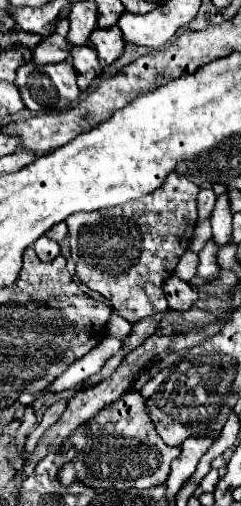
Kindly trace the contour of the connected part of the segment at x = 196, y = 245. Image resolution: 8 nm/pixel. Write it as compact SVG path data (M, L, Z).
M203 219L203 221L197 223L197 229L195 229L195 235L193 235L193 241L189 243L189 249L193 253L199 253L205 247L205 243L209 241L209 237L213 237L211 219Z

